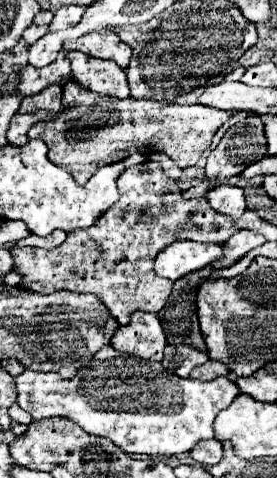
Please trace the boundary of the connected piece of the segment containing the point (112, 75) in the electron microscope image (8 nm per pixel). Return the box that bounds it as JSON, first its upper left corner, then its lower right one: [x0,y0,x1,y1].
[68,50,130,98]

